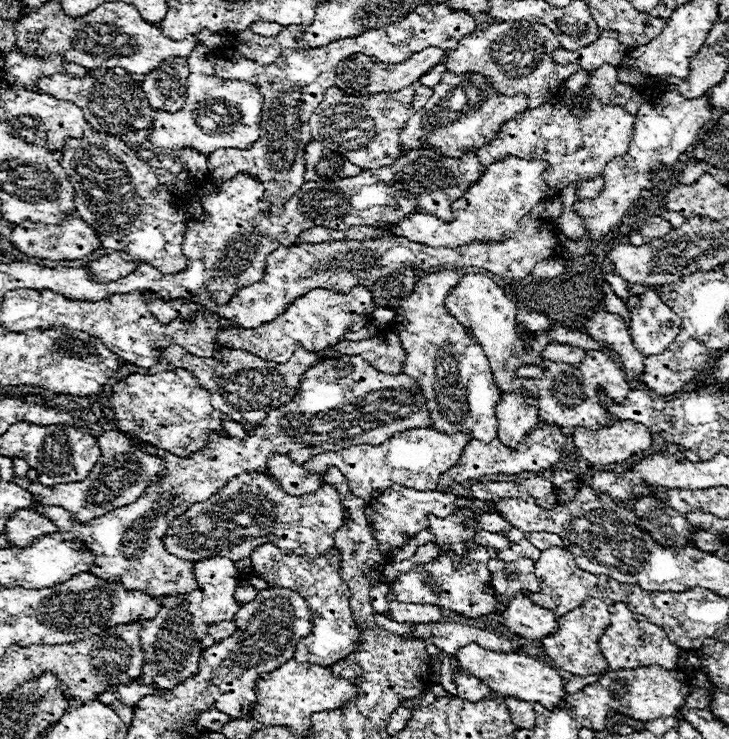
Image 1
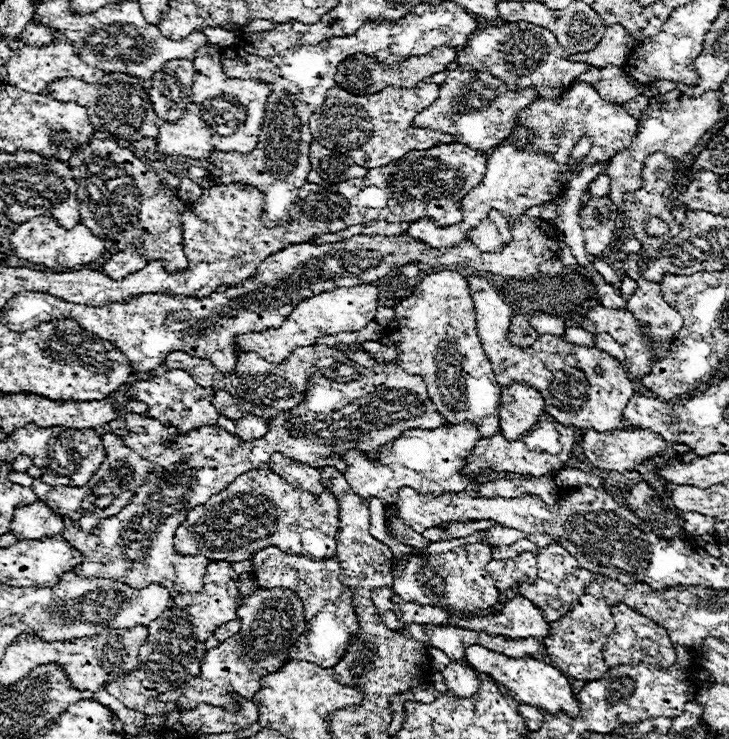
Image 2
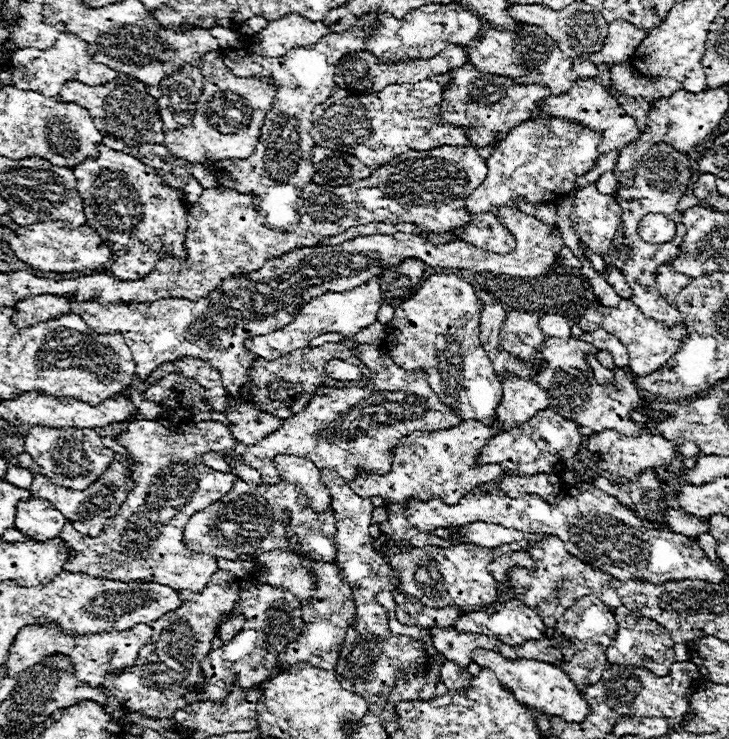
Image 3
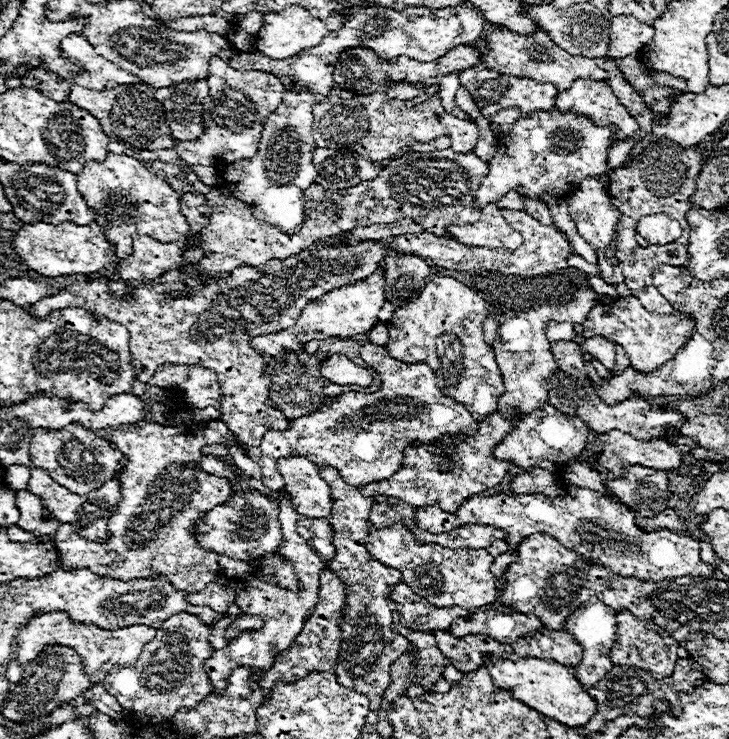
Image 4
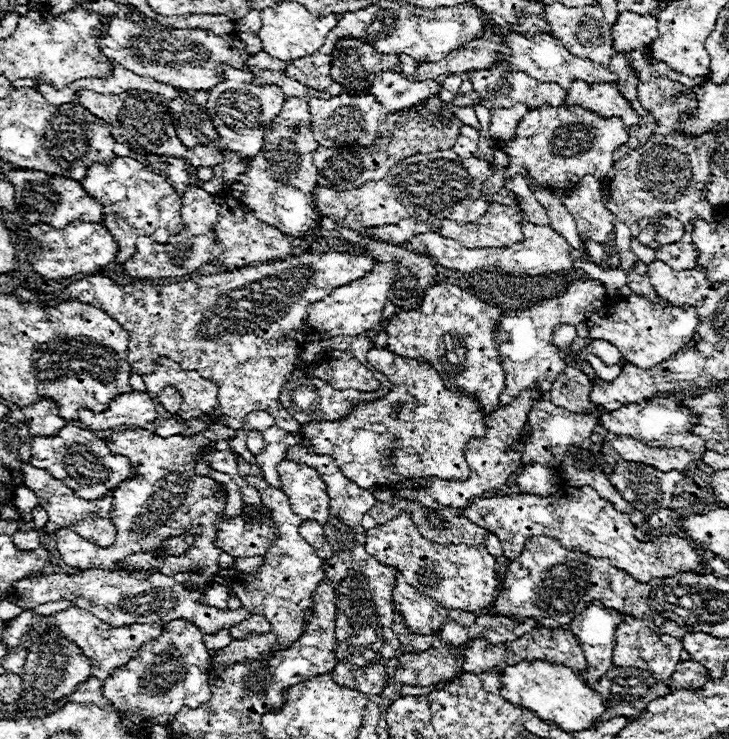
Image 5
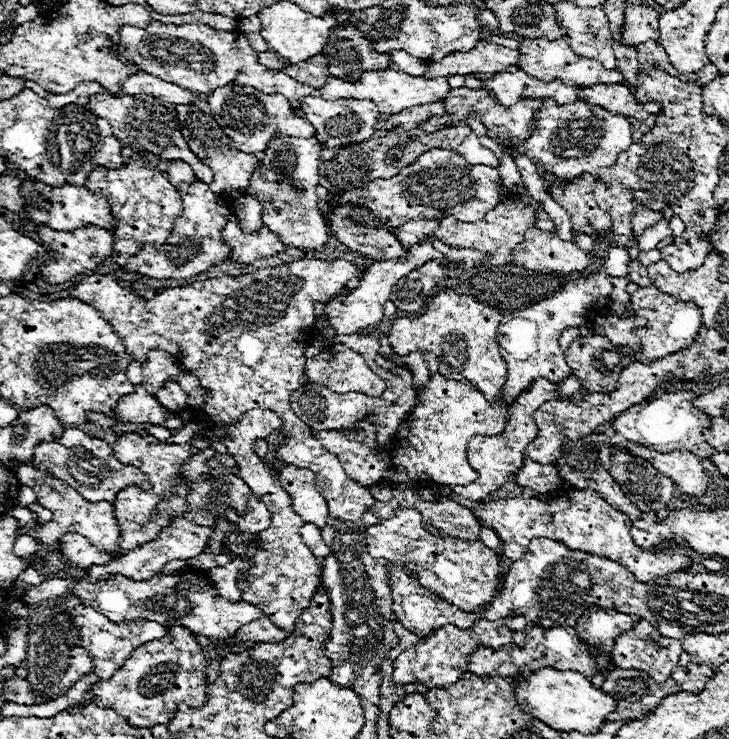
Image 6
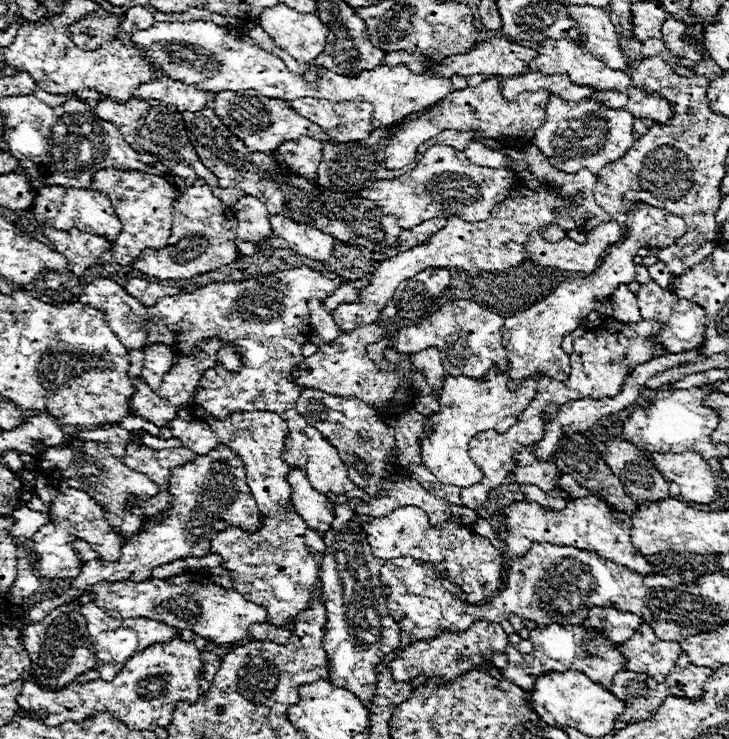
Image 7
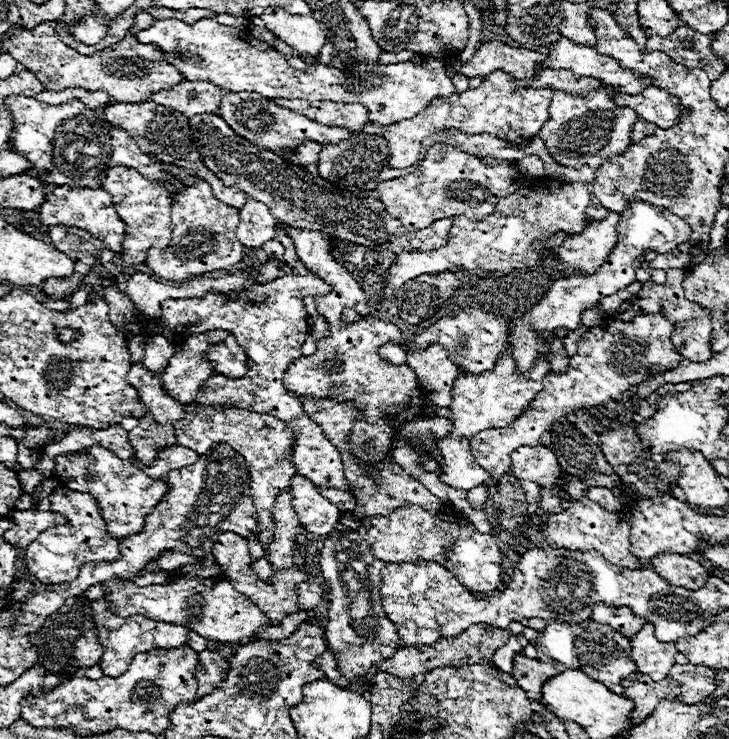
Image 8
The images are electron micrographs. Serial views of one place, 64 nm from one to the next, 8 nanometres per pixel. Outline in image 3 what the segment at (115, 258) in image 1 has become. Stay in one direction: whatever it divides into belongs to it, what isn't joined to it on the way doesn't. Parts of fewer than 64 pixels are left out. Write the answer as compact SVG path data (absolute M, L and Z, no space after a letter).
M134 238L130 242L128 252L124 256L118 256L112 262L110 270L118 280L138 280L142 276L148 276L154 270L154 266L164 258L166 258L164 248L152 250L138 238Z

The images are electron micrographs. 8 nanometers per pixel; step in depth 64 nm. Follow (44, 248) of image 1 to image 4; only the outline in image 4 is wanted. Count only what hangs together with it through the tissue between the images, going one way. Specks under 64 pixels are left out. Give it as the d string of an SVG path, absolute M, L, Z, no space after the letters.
M45 222L24 224L22 230L16 232L14 248L16 248L16 254L34 272L48 276L48 278L72 276L72 274L92 274L116 260L114 244L106 240L102 228L96 222L86 224L86 226L76 226L76 224L52 226Z

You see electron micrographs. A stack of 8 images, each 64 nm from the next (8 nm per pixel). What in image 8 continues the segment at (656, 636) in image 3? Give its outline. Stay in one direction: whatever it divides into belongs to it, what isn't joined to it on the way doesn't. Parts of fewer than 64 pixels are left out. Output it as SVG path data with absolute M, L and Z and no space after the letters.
M646 622L630 640L634 644L634 662L642 674L648 674L652 680L664 680L674 658L678 654L674 642L660 642L654 634L654 624Z

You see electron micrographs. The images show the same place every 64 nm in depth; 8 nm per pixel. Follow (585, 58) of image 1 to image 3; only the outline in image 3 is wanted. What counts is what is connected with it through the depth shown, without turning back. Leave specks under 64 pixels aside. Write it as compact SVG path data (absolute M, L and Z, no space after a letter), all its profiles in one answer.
M614 20L608 26L608 36L602 52L586 58L594 60L594 64L620 64L636 52L636 48L642 44L646 36L648 32L638 30L628 20Z

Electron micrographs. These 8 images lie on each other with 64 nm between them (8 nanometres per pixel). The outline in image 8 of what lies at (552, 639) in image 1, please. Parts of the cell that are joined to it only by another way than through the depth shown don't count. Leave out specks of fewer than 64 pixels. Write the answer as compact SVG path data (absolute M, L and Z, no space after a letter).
M594 604L592 606L592 620L598 620L600 624L610 624L612 628L618 628L624 636L634 636L640 626L646 624L642 616L636 616L630 608L626 606L606 606L606 604Z

